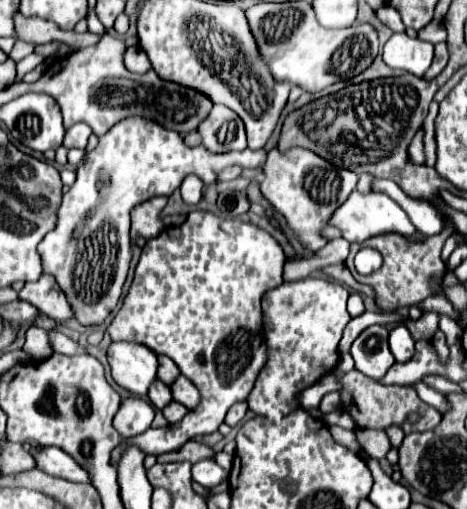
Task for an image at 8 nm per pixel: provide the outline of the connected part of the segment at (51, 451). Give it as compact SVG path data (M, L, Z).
M45 448L41 452L31 450L31 454L37 460L37 468L51 476L59 476L71 482L91 482L89 472L81 464L77 464L73 456L65 454L61 448Z

